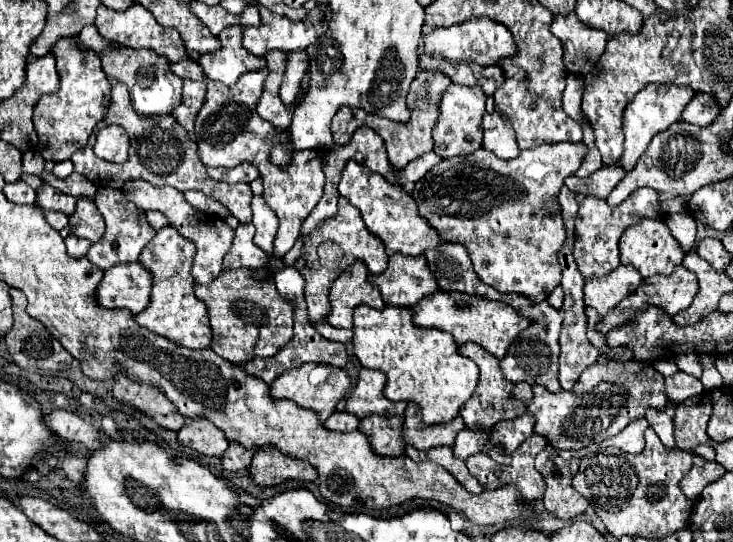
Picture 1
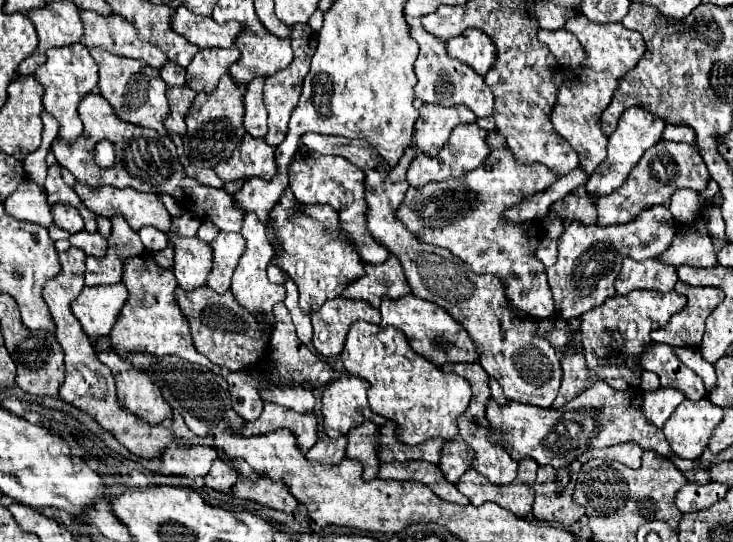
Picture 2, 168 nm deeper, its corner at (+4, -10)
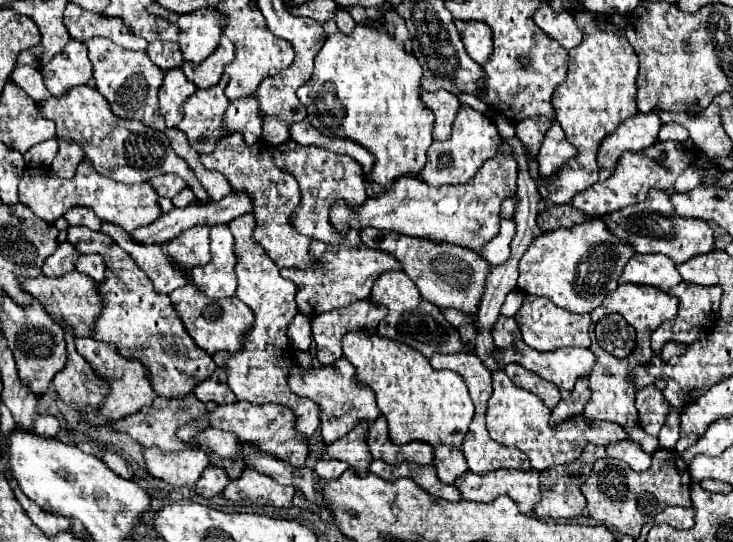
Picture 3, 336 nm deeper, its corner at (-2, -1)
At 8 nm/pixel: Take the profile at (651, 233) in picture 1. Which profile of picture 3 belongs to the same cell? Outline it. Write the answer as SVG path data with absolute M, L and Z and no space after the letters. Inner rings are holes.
M636 253L628 263L624 273L620 275L618 283L638 283L638 285L650 285L660 291L668 291L670 287L678 285L680 273L676 271L674 261L666 255L640 255Z

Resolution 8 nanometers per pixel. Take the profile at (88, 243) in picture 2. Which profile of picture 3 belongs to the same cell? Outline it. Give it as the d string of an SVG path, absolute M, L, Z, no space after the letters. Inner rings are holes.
M68 227L66 241L70 241L82 255L102 255L106 263L106 279L98 287L102 295L102 311L94 323L92 339L112 343L126 359L140 361L148 369L150 383L160 397L188 397L200 381L216 371L212 357L198 349L198 345L186 333L170 303L170 297L156 293L146 273L106 233L86 227Z

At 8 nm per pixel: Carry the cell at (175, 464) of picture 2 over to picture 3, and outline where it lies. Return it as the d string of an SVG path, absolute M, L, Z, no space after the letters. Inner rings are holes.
M158 447L144 449L146 471L166 481L172 487L192 487L202 471L208 467L208 455L200 449L184 449L174 453L164 453Z

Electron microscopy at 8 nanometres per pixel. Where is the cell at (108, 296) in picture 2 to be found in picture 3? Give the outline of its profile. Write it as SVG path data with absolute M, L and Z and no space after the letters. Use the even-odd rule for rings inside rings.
M72 271L68 275L62 277L46 277L46 275L38 275L38 277L18 277L22 291L32 295L34 299L38 299L46 313L52 317L52 321L56 321L58 325L68 325L74 331L74 337L90 337L92 335L92 327L94 327L94 319L98 317L98 313L102 311L102 297L98 295L98 283L90 281L90 277Z

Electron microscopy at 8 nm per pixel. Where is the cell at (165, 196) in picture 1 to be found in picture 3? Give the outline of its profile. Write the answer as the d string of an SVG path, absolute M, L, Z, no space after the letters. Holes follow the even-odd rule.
M84 159L76 175L72 179L58 177L50 167L28 167L20 181L20 203L24 203L34 215L40 219L54 223L62 217L70 207L88 207L92 209L102 221L114 223L122 227L126 233L132 233L138 227L150 225L158 215L158 193L152 189L150 183L134 183L134 185L120 185L96 173L88 159Z

